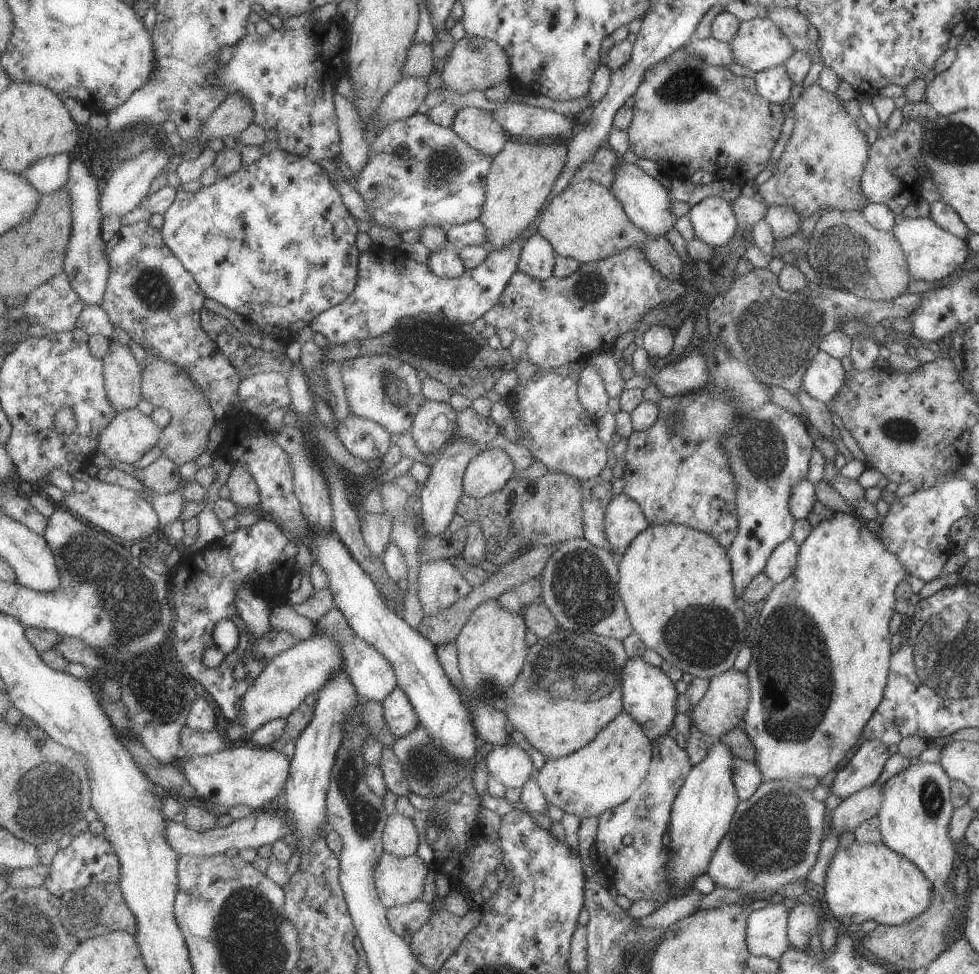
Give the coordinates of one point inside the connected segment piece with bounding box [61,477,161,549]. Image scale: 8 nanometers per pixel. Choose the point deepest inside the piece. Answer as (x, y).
(128, 518)

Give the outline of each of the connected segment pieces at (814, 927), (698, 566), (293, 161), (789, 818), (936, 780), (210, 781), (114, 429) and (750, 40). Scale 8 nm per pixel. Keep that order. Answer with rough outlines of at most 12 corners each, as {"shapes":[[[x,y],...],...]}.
{"shapes":[[[815,904],[793,905],[786,935],[793,949],[807,950],[819,932]],[[647,525],[619,557],[634,633],[713,678],[745,644],[726,548]],[[276,148],[163,215],[207,298],[284,343],[358,285],[359,224]],[[794,779],[737,803],[705,873],[756,895],[805,882],[823,801]],[[938,762],[882,784],[882,842],[936,887],[953,864],[954,809]],[[244,743],[176,764],[203,800],[267,809],[292,769]],[[137,407],[119,413],[98,450],[135,464],[163,429]],[[767,17],[740,21],[733,61],[755,73],[795,51]]]}

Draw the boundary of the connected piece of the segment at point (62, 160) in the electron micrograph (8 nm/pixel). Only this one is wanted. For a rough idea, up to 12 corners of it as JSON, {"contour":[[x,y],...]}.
{"contour":[[70,153],[45,157],[22,175],[42,195],[69,182]]}

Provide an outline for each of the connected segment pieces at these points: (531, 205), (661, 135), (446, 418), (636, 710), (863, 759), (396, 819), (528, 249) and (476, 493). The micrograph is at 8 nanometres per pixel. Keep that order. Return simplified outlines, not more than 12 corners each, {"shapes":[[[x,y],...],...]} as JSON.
{"shapes":[[[510,142],[478,221],[491,250],[524,238],[566,161],[565,142]],[[674,50],[643,73],[629,149],[739,186],[785,117],[753,78]],[[425,398],[411,431],[434,455],[454,438],[458,412]],[[641,657],[620,668],[622,710],[650,741],[677,714],[674,682]],[[864,741],[837,770],[830,794],[842,801],[875,784],[887,759]],[[393,813],[384,849],[396,857],[417,854],[421,836],[415,822]],[[527,236],[518,270],[539,280],[552,275],[552,246]],[[498,447],[471,457],[464,494],[480,499],[513,477],[513,462]]]}

